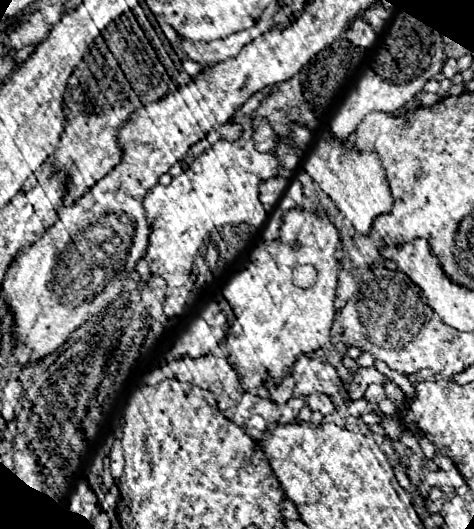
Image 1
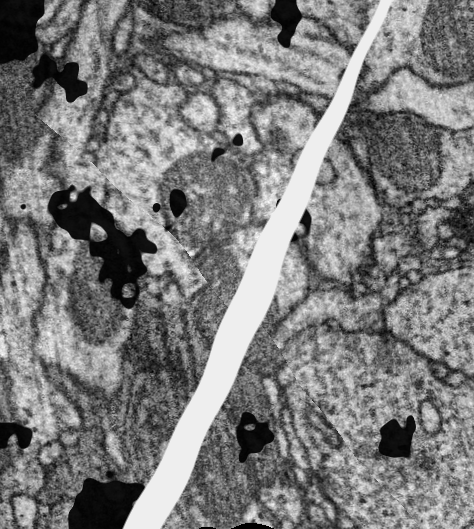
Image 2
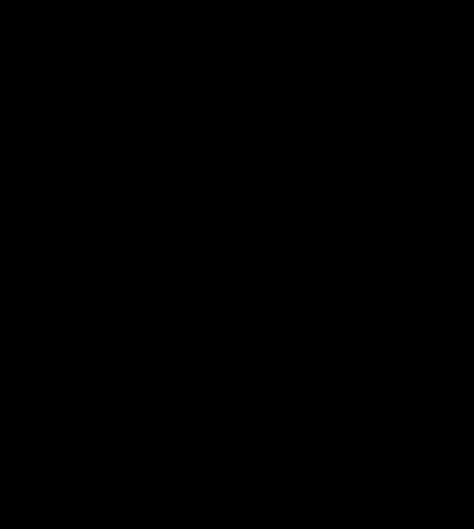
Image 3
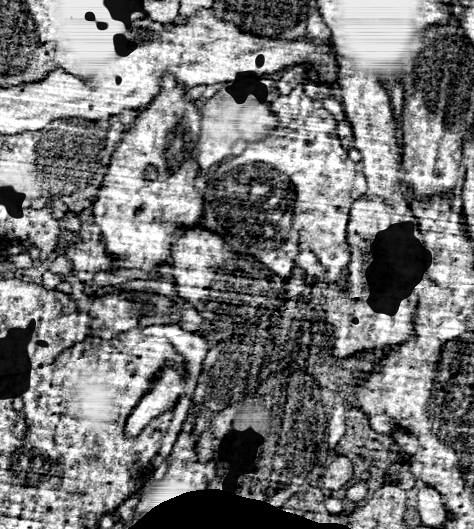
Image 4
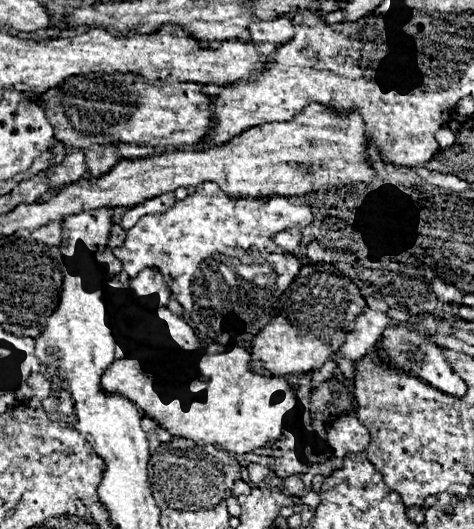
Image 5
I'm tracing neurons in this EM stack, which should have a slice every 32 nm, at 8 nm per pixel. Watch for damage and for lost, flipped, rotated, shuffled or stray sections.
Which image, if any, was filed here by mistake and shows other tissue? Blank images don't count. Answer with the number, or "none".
none

